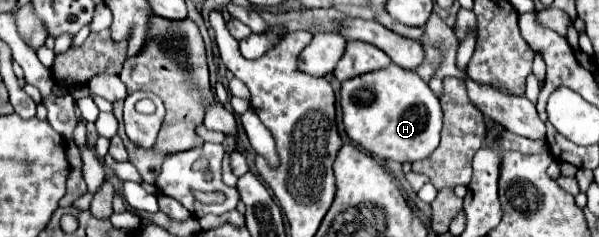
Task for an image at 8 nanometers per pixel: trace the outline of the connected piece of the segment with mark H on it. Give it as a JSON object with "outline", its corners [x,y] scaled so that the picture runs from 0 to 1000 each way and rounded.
{"outline":[[[661,270],[571,346],[568,439],[578,565],[611,641],[661,684],[694,684],[725,641],[735,599],[738,456],[718,363],[691,304]]]}

